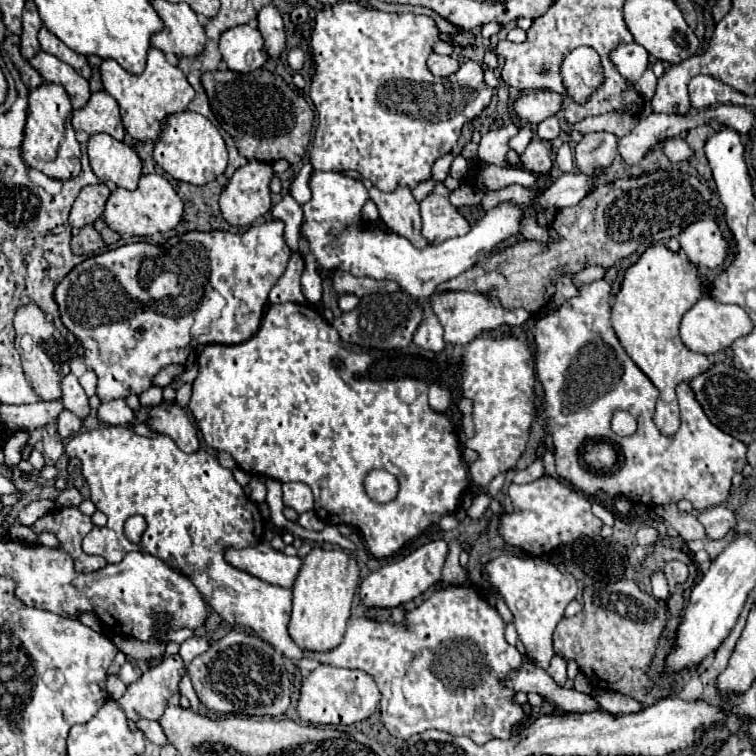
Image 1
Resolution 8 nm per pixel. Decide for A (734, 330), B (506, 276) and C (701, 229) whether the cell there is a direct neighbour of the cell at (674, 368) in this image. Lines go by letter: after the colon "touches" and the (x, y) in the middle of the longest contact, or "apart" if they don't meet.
A: touches (680, 335)
B: touches (656, 242)
C: touches (690, 259)

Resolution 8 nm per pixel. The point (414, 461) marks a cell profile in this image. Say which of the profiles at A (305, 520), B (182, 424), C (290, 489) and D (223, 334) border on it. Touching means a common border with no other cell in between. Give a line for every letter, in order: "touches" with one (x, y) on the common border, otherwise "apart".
A: touches (318, 517)
B: touches (199, 435)
C: touches (308, 486)
D: touches (247, 338)

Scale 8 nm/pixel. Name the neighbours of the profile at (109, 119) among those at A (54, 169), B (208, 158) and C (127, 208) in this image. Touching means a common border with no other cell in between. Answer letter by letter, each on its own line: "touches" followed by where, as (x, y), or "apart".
A: touches (71, 122)
B: apart
C: apart

